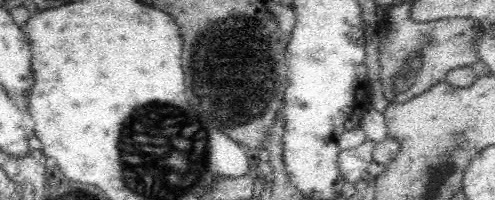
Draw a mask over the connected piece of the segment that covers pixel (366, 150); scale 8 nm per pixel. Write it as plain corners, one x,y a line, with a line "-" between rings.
364,140
363,144
350,148
350,150
341,150
338,160
338,169
342,173
346,183
359,182
360,174
367,170
373,162
372,152
375,143
370,140

